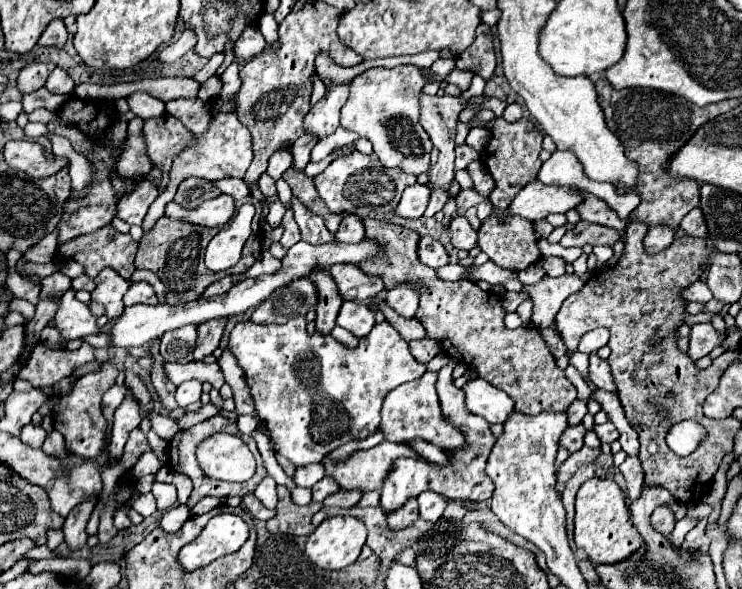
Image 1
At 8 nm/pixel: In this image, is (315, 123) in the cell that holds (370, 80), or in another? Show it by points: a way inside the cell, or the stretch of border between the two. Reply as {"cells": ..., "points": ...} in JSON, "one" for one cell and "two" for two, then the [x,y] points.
{"cells":"two","points":[[340,125],[341,109],[342,106],[344,106],[344,104],[346,103],[346,100],[349,96],[349,84]]}

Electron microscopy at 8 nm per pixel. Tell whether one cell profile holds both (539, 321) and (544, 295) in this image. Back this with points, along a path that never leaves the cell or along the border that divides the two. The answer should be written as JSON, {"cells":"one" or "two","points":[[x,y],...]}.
{"cells":"one","points":[[544,308]]}

